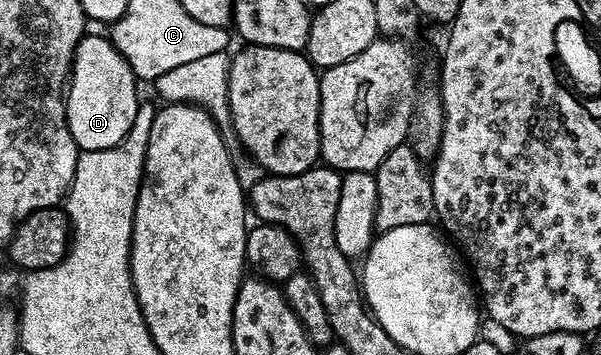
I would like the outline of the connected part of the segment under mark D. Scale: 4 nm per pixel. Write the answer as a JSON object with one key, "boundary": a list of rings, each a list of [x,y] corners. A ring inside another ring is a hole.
{"boundary":[[[84,34],[83,40],[75,46],[75,56],[71,59],[71,73],[65,88],[69,133],[80,151],[113,149],[113,145],[117,145],[129,133],[141,102],[139,91],[135,88],[137,86],[135,74],[131,72],[131,66],[127,64],[123,54],[116,49],[106,34],[91,34]]]}

